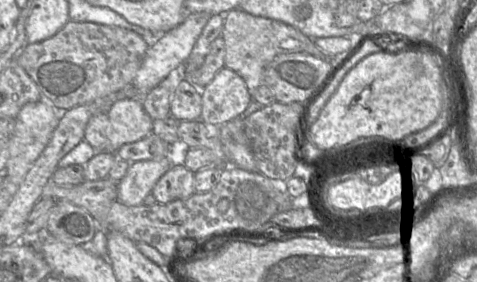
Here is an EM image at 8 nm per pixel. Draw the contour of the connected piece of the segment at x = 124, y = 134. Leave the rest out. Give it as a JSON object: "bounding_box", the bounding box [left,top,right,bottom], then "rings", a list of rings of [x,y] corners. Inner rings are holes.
{"bounding_box":[104,98,153,153],"rings":[[[141,98],[114,101],[107,108],[107,115],[111,126],[104,151],[116,153],[123,144],[141,140],[152,133],[153,120],[145,112]]]}

